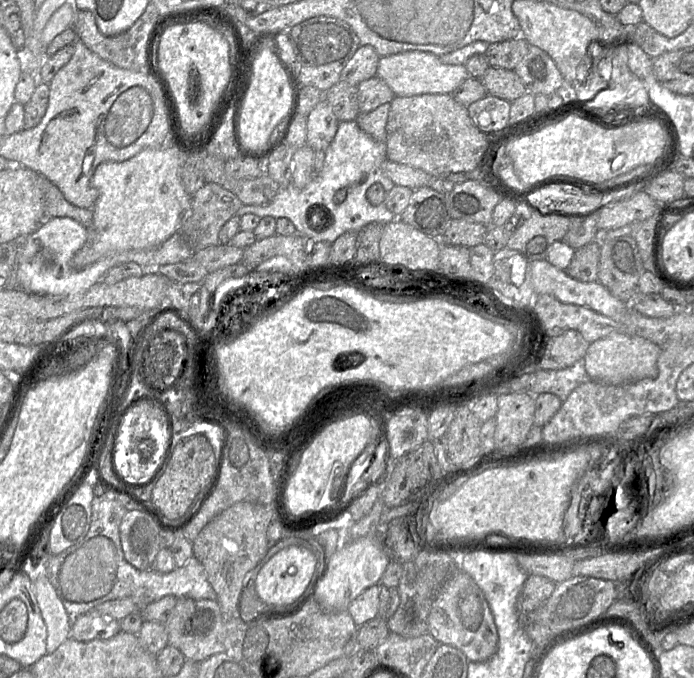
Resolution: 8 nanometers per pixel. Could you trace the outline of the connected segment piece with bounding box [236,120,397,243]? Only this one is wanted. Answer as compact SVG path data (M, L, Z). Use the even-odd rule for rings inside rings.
M355 120L343 121L343 122L339 122L335 137L332 140L332 142L330 143L330 145L328 146L328 148L325 150L324 154L326 157L324 158L323 167L322 167L321 171L315 175L315 170L314 170L314 178L309 183L309 185L307 185L304 188L304 190L297 189L293 185L282 186L280 188L280 190L278 191L277 195L274 197L274 199L270 203L265 204L265 205L243 205L238 210L236 215L240 218L246 214L254 214L254 215L258 216L260 219L264 218L264 217L273 217L275 219L286 218L294 224L294 226L297 230L297 234L304 235L307 238L309 238L315 242L329 242L329 243L333 243L338 237L340 237L342 234L344 234L346 232L358 232L363 227L365 227L371 223L388 224L397 218L394 216L394 214L392 212L390 212L388 210L388 208L386 207L384 202L380 205L374 206L374 205L370 204L370 202L366 198L366 191L374 183L380 183L384 187L386 194L388 192L390 192L392 190L392 188L395 186L394 182L390 178L388 178L385 175L385 173L382 171L382 163L387 159L387 157L386 157L386 142L383 143L383 142L377 142L376 140L374 140L370 135L365 133L358 126L358 124Z

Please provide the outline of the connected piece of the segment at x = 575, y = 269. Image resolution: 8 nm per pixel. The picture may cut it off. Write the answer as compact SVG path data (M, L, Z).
M600 237L575 250L570 264L564 271L580 282L596 282L598 281L599 260Z

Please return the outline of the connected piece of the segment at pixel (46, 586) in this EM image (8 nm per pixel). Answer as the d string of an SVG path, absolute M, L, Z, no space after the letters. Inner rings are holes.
M39 575L32 584L47 628L46 652L52 653L70 636L69 617L54 587L45 575Z

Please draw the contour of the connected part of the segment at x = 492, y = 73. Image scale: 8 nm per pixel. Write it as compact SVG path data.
M489 66L479 80L484 85L488 95L496 96L508 102L513 102L527 93L521 79L513 70Z

